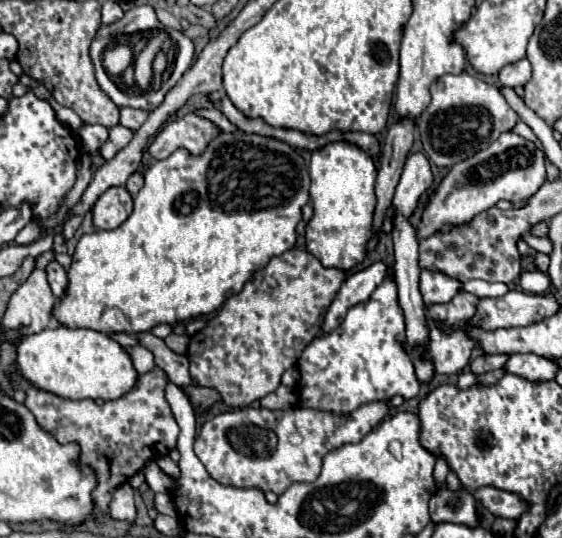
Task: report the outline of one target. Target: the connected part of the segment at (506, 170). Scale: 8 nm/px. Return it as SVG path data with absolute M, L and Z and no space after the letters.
M515 132L501 134L487 150L477 152L475 156L455 164L439 182L437 190L431 194L419 226L417 226L417 240L425 240L439 232L445 224L465 224L469 218L495 206L499 200L521 202L533 196L539 186L545 182L545 164L543 152L537 150L529 140L521 138Z

